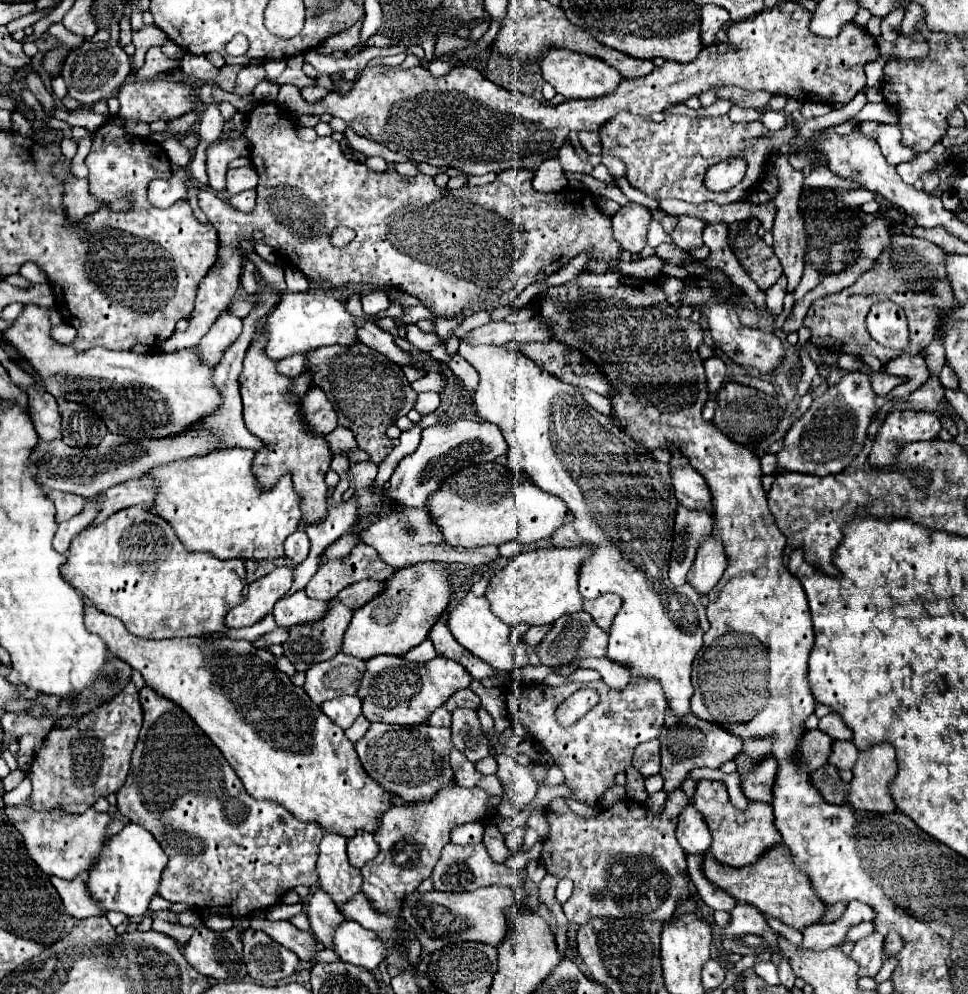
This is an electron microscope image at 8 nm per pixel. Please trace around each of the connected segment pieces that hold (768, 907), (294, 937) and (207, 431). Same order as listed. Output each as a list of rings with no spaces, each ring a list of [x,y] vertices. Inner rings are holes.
[[[783,842],[771,846],[769,850],[765,850],[759,856],[757,862],[743,866],[743,868],[725,866],[725,864],[717,862],[713,856],[707,856],[703,860],[701,868],[703,868],[705,878],[713,886],[729,892],[739,902],[753,904],[761,912],[781,920],[783,924],[787,924],[791,928],[805,928],[809,924],[819,922],[819,918],[825,910],[825,904],[813,894],[813,888],[809,888],[809,878],[805,878],[805,874],[801,874],[801,870],[797,870],[793,866],[789,848]]]
[[[251,918],[251,926],[255,930],[263,930],[281,946],[293,950],[299,956],[299,960],[303,960],[303,962],[311,962],[311,958],[317,952],[315,946],[313,946],[311,934],[297,930],[289,920],[273,922],[273,920],[267,920],[267,918]]]
[[[261,292],[257,300],[261,302],[261,306],[251,310],[249,316],[243,318],[241,338],[237,338],[237,342],[233,342],[233,346],[229,346],[229,350],[225,350],[225,358],[219,362],[219,366],[213,372],[213,386],[217,388],[217,392],[223,398],[221,406],[215,412],[207,414],[201,422],[193,424],[191,428],[183,430],[181,434],[165,436],[165,438],[133,440],[127,436],[107,434],[97,448],[89,448],[89,450],[71,448],[71,446],[63,444],[61,440],[53,440],[53,442],[39,440],[39,444],[31,452],[31,462],[39,470],[35,476],[35,482],[47,490],[61,490],[61,492],[71,492],[71,494],[79,494],[79,496],[87,498],[87,496],[95,496],[111,486],[117,486],[129,478],[139,478],[141,474],[147,474],[149,470],[157,468],[157,466],[165,466],[165,464],[171,464],[177,460],[207,456],[207,454],[211,454],[215,450],[223,450],[223,448],[261,450],[263,442],[255,434],[245,430],[237,378],[241,374],[243,356],[249,348],[249,342],[253,340],[257,320],[269,314],[269,310],[279,302],[279,296],[273,292]]]

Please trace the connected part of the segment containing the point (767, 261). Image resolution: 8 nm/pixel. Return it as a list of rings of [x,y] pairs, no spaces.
[[[741,222],[741,228],[735,234],[733,252],[743,270],[763,292],[773,286],[783,274],[781,262],[775,256],[773,248],[759,234],[747,234],[747,222]]]

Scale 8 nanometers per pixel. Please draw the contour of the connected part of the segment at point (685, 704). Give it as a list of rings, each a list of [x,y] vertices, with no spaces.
[[[463,338],[459,354],[479,372],[481,380],[473,394],[473,402],[483,420],[501,428],[509,444],[509,466],[527,472],[541,490],[561,496],[575,514],[573,522],[553,534],[553,546],[567,548],[587,544],[593,548],[593,556],[581,566],[581,596],[593,600],[611,592],[623,598],[623,606],[611,624],[607,656],[625,666],[631,680],[657,680],[673,716],[681,718],[691,714],[691,664],[703,646],[703,634],[709,630],[709,622],[697,592],[689,584],[673,586],[667,578],[673,518],[677,510],[669,468],[663,462],[657,462],[641,442],[629,438],[613,418],[591,408],[579,386],[553,378],[553,374],[537,366],[521,350],[507,350],[507,346],[475,346]]]

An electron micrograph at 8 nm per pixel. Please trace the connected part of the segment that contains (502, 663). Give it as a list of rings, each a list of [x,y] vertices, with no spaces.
[[[467,594],[457,606],[455,610],[449,612],[449,630],[455,636],[455,640],[465,646],[471,654],[475,654],[477,658],[483,658],[487,664],[491,664],[495,670],[513,670],[517,668],[515,658],[513,658],[513,640],[511,640],[511,628],[501,622],[489,608],[489,602],[485,596],[475,596],[475,594]]]

